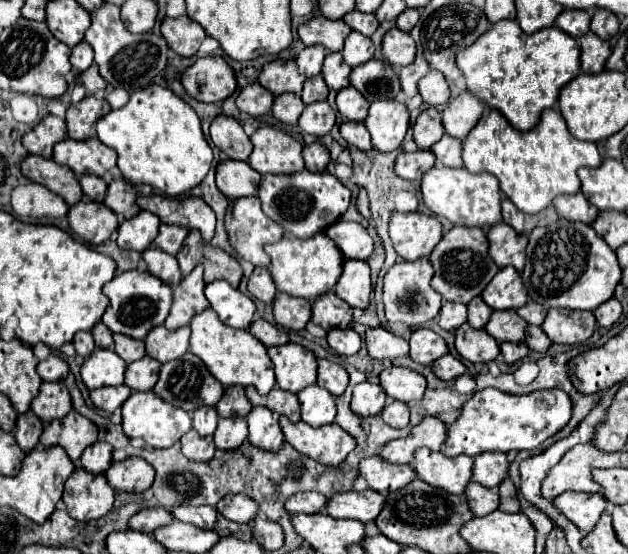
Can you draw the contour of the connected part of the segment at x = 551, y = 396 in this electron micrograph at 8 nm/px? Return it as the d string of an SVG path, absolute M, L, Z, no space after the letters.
M495 388L475 392L473 398L463 406L461 416L447 430L445 454L447 456L479 456L483 452L511 452L511 450L533 450L547 438L555 436L567 426L573 416L573 402L563 390L535 390L531 394L513 396Z

